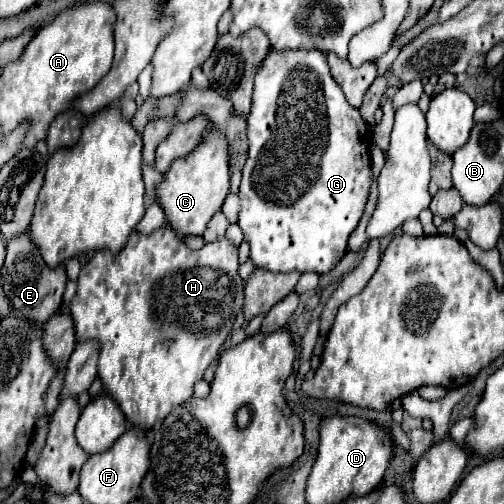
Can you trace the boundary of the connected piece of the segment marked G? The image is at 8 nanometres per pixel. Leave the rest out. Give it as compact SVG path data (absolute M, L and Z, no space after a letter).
M272 50L262 68L256 74L256 84L254 84L254 102L252 102L252 112L248 116L248 160L242 170L242 184L240 184L240 214L238 214L238 226L244 232L244 240L250 246L250 260L254 262L256 268L262 270L272 270L272 272L318 272L326 274L330 272L346 254L346 244L348 236L352 230L358 226L368 196L370 196L370 140L372 140L372 130L370 126L362 120L360 112L352 108L344 96L344 92L338 88L336 80L330 74L326 56L320 50L294 50L294 52L276 52Z

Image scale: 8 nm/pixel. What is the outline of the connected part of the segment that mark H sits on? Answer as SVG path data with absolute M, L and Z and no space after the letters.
M162 226L156 232L142 236L138 232L132 232L128 238L128 244L124 246L124 250L118 256L112 256L110 252L98 250L96 254L90 256L90 260L82 266L80 278L78 278L78 290L70 302L70 316L74 320L74 332L76 332L76 342L84 342L84 340L96 340L100 346L100 360L98 360L98 376L106 388L106 392L112 396L112 400L116 400L122 408L122 412L126 414L128 422L138 428L138 430L150 430L156 422L162 422L176 406L188 402L194 394L194 384L196 380L200 380L206 372L206 368L216 360L220 346L224 344L224 340L228 338L234 318L242 312L242 304L244 304L244 280L238 276L238 252L236 248L226 240L220 238L216 242L206 244L202 250L190 250L182 240L178 240L172 232L172 228Z

